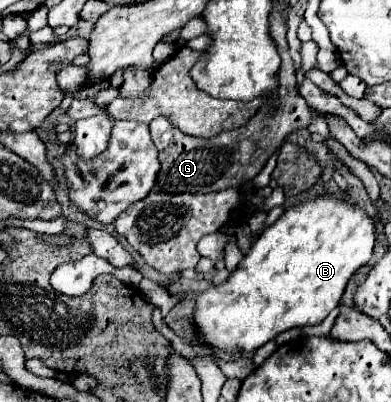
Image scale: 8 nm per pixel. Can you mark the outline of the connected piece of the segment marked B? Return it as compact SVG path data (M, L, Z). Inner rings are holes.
M317 197L315 201L305 201L285 211L271 227L267 227L257 237L257 241L245 253L237 269L231 271L225 283L211 285L195 299L191 323L195 327L197 341L213 349L213 355L235 351L249 353L287 329L319 325L339 305L343 289L351 275L371 259L373 245L373 221L365 215L365 211L345 201Z

